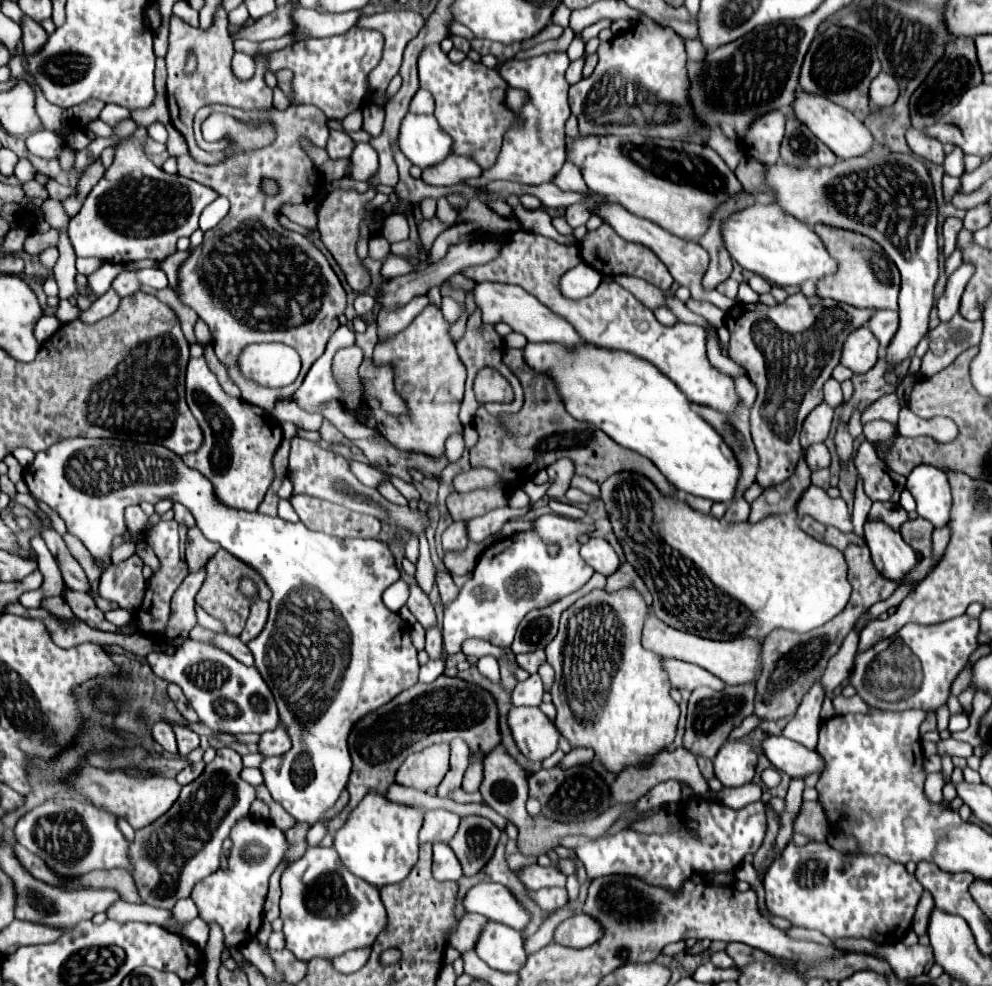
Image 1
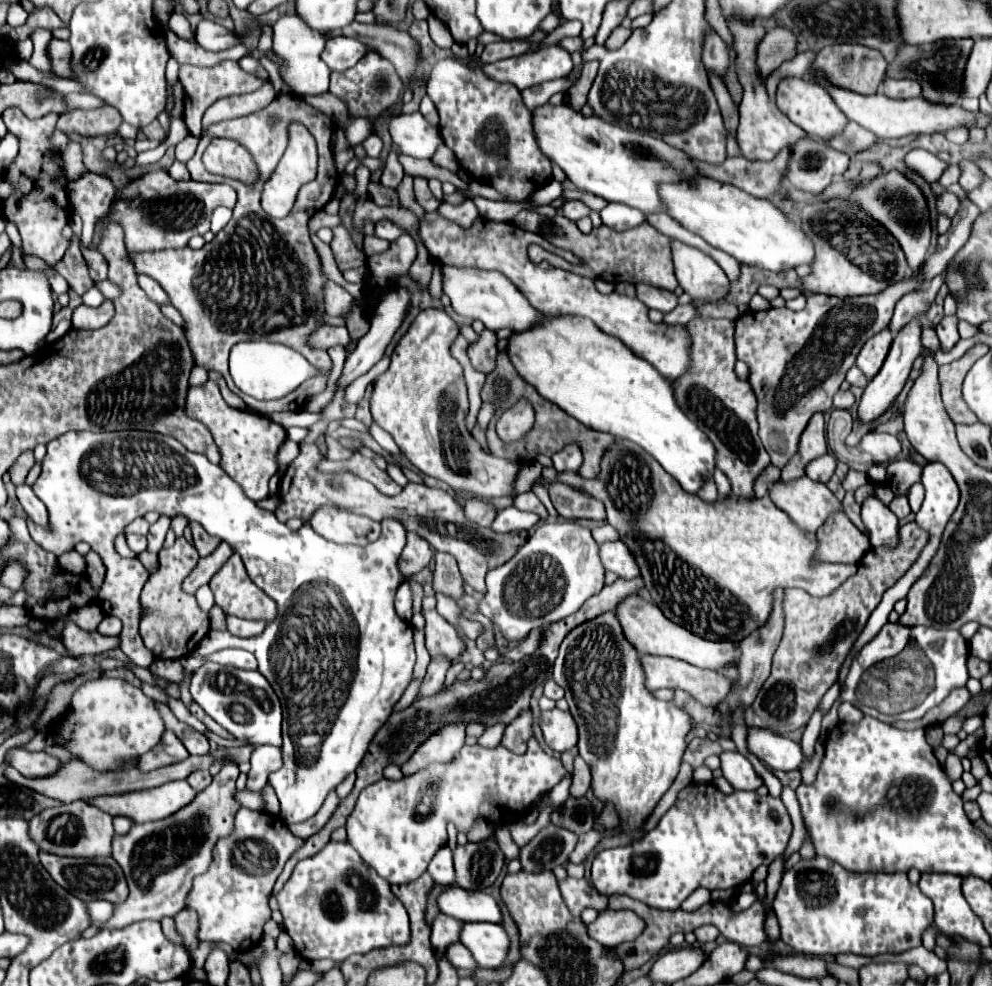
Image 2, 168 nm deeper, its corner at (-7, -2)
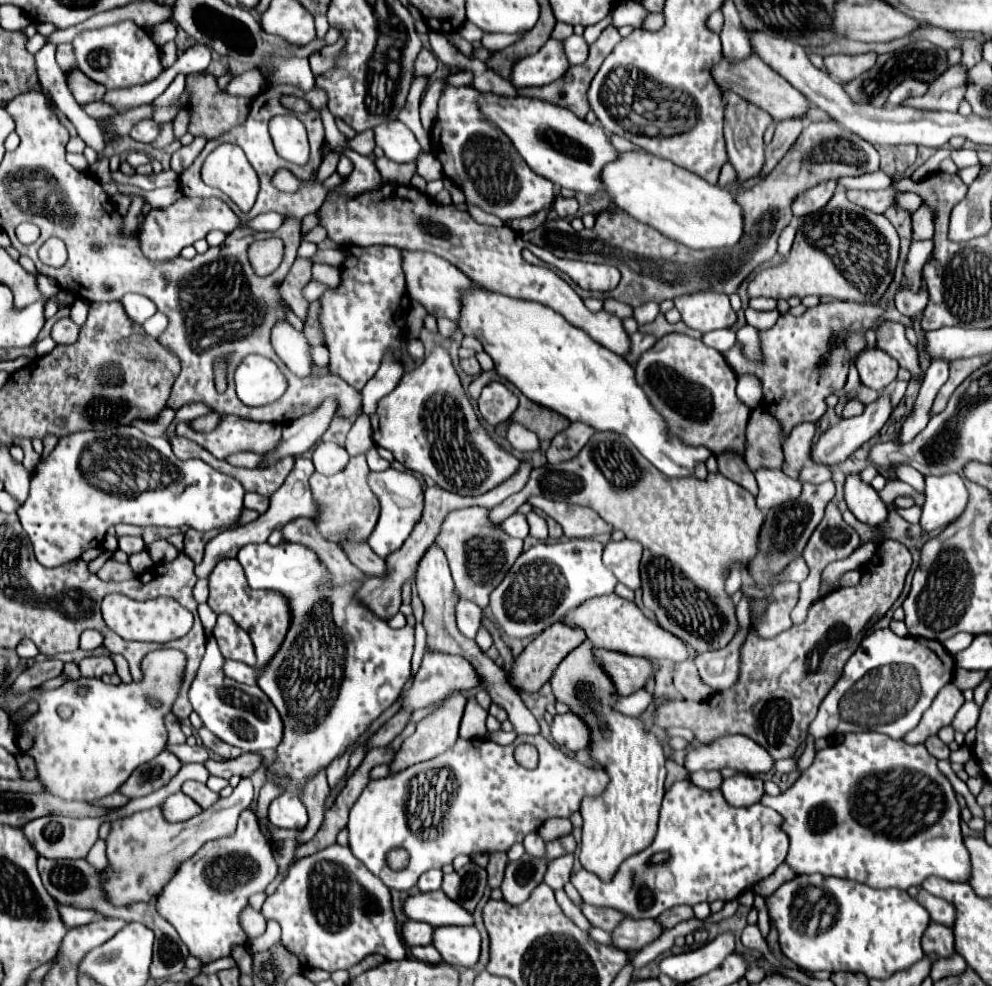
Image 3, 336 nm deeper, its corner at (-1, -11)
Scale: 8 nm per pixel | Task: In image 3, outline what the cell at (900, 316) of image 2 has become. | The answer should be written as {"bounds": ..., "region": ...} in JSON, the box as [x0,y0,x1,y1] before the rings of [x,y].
{"bounds":[895,287,927,317],"region":[[[899,287],[897,293],[895,293],[895,307],[903,315],[907,315],[907,317],[919,315],[925,309],[925,303],[927,303],[927,291],[925,291],[925,287],[921,289],[921,293],[911,293],[905,287]]]}

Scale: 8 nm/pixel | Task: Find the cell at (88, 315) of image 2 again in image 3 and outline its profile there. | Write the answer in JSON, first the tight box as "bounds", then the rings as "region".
{"bounds":[51,319,79,345],"region":[[[59,319],[53,329],[51,329],[51,339],[57,343],[57,345],[69,345],[69,343],[75,343],[77,341],[77,335],[79,335],[79,327],[69,319]]]}

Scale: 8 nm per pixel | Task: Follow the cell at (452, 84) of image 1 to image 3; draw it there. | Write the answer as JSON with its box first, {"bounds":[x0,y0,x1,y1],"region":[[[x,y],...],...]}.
{"bounds":[431,87,555,219],"region":[[[447,87],[443,97],[439,99],[437,123],[433,123],[431,129],[431,153],[441,161],[445,177],[449,177],[465,193],[469,205],[481,207],[485,213],[497,215],[501,219],[521,219],[549,209],[555,197],[555,185],[533,173],[529,165],[525,165],[525,161],[517,155],[513,143],[509,143],[509,137],[497,125],[485,121],[485,115],[481,115],[479,109],[477,95],[479,93],[475,87]]]}

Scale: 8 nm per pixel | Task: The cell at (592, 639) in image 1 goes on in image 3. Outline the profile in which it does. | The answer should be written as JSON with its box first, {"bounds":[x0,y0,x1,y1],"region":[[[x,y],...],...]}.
{"bounds":[551,643,665,881],"region":[[[581,643],[573,649],[551,675],[551,687],[557,701],[567,703],[591,729],[591,755],[609,773],[607,791],[599,797],[585,797],[581,803],[583,839],[579,861],[583,869],[595,873],[601,881],[611,881],[619,865],[651,845],[657,833],[659,807],[665,793],[665,753],[655,735],[643,729],[635,717],[621,715],[611,709],[617,691],[609,677],[593,659],[593,645]]]}

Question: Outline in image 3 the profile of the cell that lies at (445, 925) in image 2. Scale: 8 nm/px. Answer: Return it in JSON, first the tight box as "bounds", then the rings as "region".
{"bounds":[401,921,433,946],"region":[[[405,921],[401,925],[401,939],[403,943],[416,946],[425,946],[432,943],[433,927],[421,921]]]}

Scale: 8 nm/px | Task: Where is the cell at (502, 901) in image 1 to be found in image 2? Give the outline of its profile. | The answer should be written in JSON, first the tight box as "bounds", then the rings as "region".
{"bounds":[437,886,503,922],"region":[[[459,886],[449,888],[437,902],[443,914],[465,922],[503,922],[497,900],[485,890],[465,890]]]}

